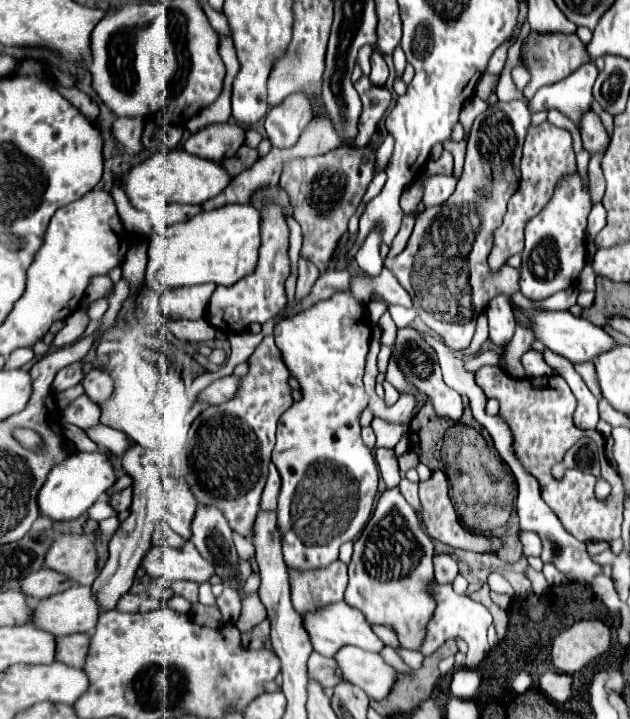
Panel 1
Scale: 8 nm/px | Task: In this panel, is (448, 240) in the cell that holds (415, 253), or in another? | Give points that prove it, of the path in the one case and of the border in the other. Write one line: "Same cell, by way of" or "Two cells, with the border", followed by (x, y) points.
Same cell, by way of (431, 252)

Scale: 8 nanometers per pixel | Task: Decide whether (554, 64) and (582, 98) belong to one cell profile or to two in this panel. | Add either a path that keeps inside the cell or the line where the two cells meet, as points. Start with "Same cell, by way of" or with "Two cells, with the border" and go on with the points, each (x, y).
Two cells, with the border (528, 100), (531, 100), (540, 88), (560, 82), (560, 80), (567, 78), (572, 72), (578, 70), (580, 66), (591, 62)

